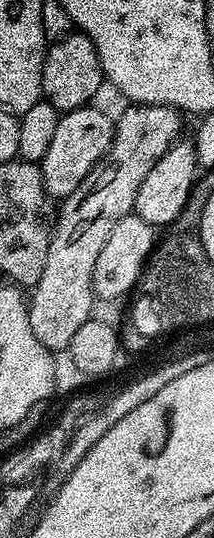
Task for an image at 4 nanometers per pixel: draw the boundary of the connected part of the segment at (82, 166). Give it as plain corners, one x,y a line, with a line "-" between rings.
97,104
80,106
78,110
66,110
55,124
55,136
51,136
51,148
41,157
41,183
50,199
64,200
83,184
83,180
102,156
109,151
115,122
108,118

